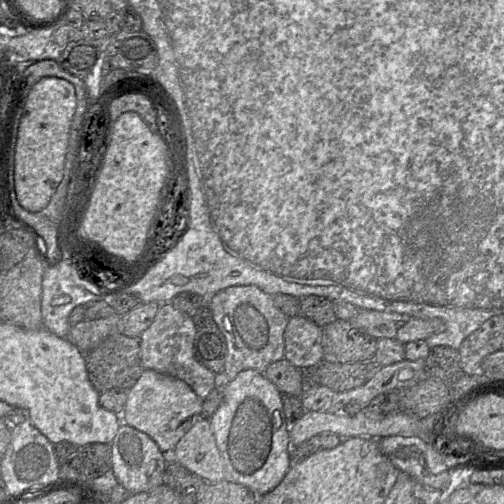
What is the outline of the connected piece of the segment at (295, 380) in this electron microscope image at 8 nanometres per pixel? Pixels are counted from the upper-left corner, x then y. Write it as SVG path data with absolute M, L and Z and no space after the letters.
M285 358L270 364L263 374L282 395L300 398L303 393L303 370Z

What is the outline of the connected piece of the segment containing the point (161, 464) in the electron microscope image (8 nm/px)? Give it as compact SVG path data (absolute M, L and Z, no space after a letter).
M121 422L110 445L111 469L118 484L130 494L148 492L164 484L166 455L169 454L164 454L147 434Z

